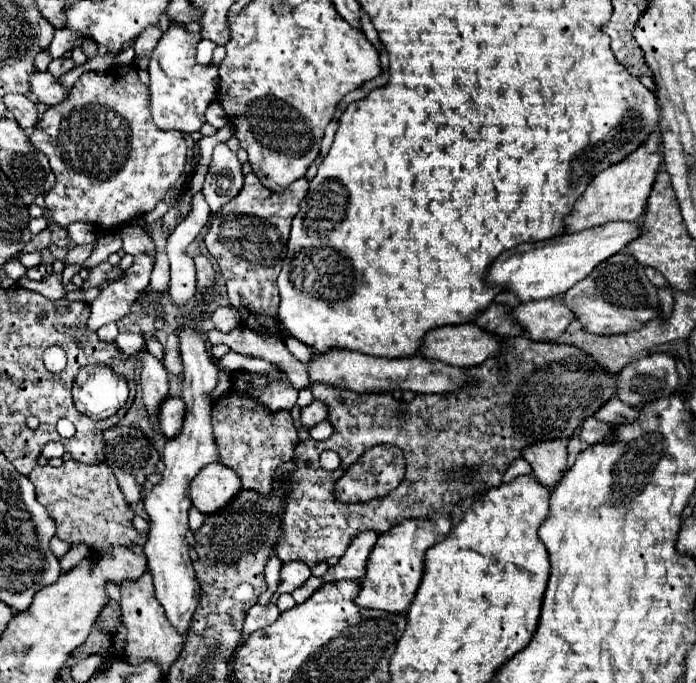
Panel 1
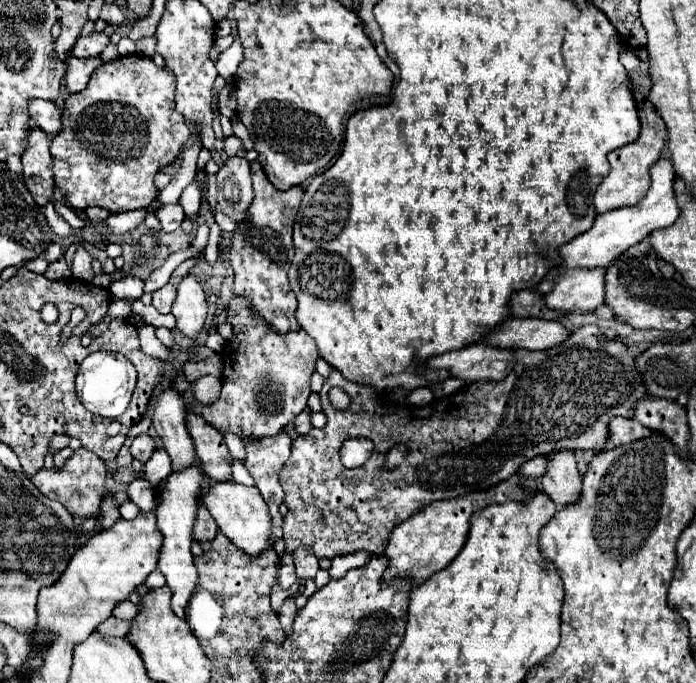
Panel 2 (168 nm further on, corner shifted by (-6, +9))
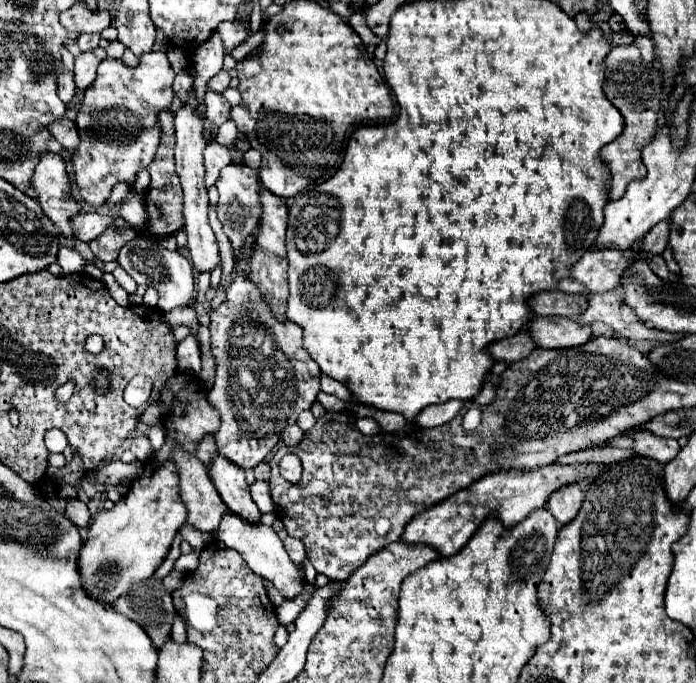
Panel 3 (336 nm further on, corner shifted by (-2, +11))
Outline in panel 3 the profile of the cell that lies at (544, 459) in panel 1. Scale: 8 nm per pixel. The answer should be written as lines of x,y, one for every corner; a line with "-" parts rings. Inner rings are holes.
569,485
567,489
559,489
559,493
551,495
551,501
547,503
549,513
557,519
557,523
565,525
575,519
575,513
579,513
583,505
583,491
579,485

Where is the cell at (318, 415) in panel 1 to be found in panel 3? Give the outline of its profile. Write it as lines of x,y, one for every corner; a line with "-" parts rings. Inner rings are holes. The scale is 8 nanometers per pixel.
291,425
291,427
285,427
285,429
283,429
281,439
283,439
285,445
293,447
293,445
299,445
299,441
303,439
303,435
305,435
305,433
299,429
299,425

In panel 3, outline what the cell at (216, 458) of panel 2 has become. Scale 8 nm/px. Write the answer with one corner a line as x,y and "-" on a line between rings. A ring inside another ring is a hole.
217,453
211,465
211,481
219,491
221,499
227,503
231,513
239,515
243,521
257,525
261,521
261,511
257,509
255,501
249,495
249,483
245,481
243,471
237,465
231,465
225,457

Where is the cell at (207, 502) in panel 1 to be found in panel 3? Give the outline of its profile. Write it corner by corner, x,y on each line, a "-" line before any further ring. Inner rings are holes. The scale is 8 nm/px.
227,513
223,517
219,529
215,531
215,535
219,537
219,541
225,543
225,547
239,551
241,557
245,559
245,563
249,565
249,569
255,575
271,581
285,599
295,599
297,595
301,595
301,591
305,587
305,573
301,571
301,567
297,567
289,559
287,551
283,549
281,539
277,537
277,533
271,527
267,527
263,523
259,523
259,525
247,525
247,521
239,521
239,517
235,517
233,513

